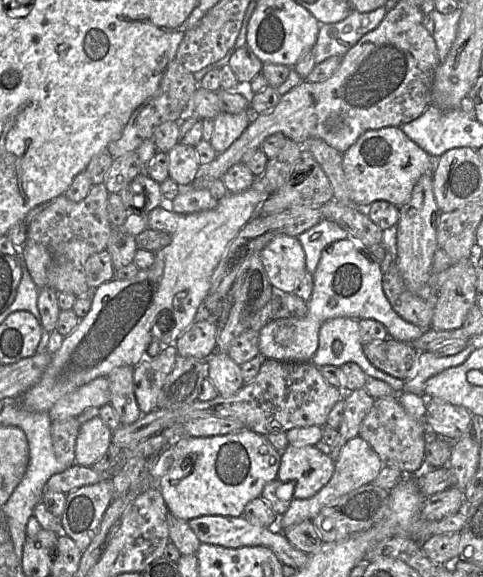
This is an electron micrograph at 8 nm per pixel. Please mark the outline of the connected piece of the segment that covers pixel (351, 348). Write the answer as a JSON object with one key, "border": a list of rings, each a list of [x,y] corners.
{"border":[[[338,317],[323,322],[319,330],[318,349],[311,362],[316,367],[341,367],[349,362],[356,363],[366,375],[387,383],[396,392],[404,390],[404,381],[377,369],[363,353],[357,319]]]}

